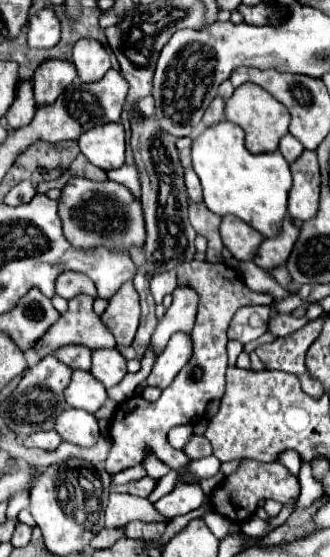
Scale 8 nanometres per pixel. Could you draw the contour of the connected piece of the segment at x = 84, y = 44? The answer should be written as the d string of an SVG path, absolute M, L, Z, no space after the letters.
M81 38L73 48L73 64L83 82L97 82L111 68L111 60L101 42Z

